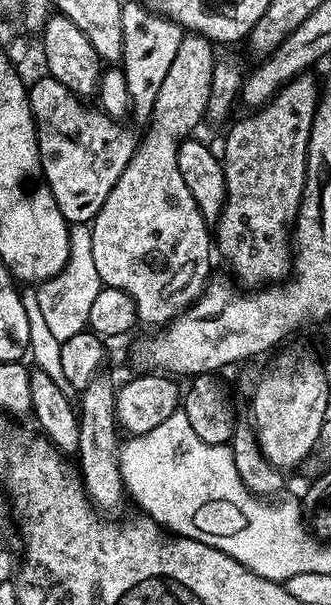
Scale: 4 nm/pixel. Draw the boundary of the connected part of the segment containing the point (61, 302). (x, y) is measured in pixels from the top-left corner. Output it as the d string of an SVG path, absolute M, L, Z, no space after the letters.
M74 223L69 228L69 256L67 265L55 277L40 284L37 291L37 311L45 331L58 344L75 337L75 333L86 330L91 317L91 305L99 297L103 284L95 270L95 260L91 250L91 226L89 223Z

